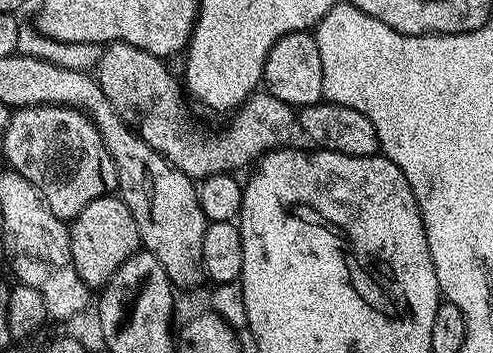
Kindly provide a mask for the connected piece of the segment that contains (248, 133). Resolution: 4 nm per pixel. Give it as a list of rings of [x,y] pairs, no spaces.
[[[108,43],[100,51],[103,52],[93,74],[101,85],[101,93],[109,97],[113,109],[117,109],[122,119],[130,123],[150,147],[190,179],[202,181],[222,171],[238,172],[238,167],[254,164],[268,151],[288,142],[289,108],[277,97],[266,93],[256,93],[246,99],[230,116],[231,124],[216,139],[198,139],[190,135],[183,124],[183,107],[179,102],[185,99],[185,95],[180,80],[171,76],[160,56],[145,53],[145,49],[137,49],[128,43]]]

